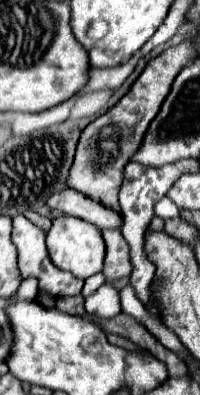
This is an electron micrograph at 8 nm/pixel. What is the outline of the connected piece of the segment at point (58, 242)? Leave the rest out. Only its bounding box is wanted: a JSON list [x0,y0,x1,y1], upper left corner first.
[46,216,106,280]

